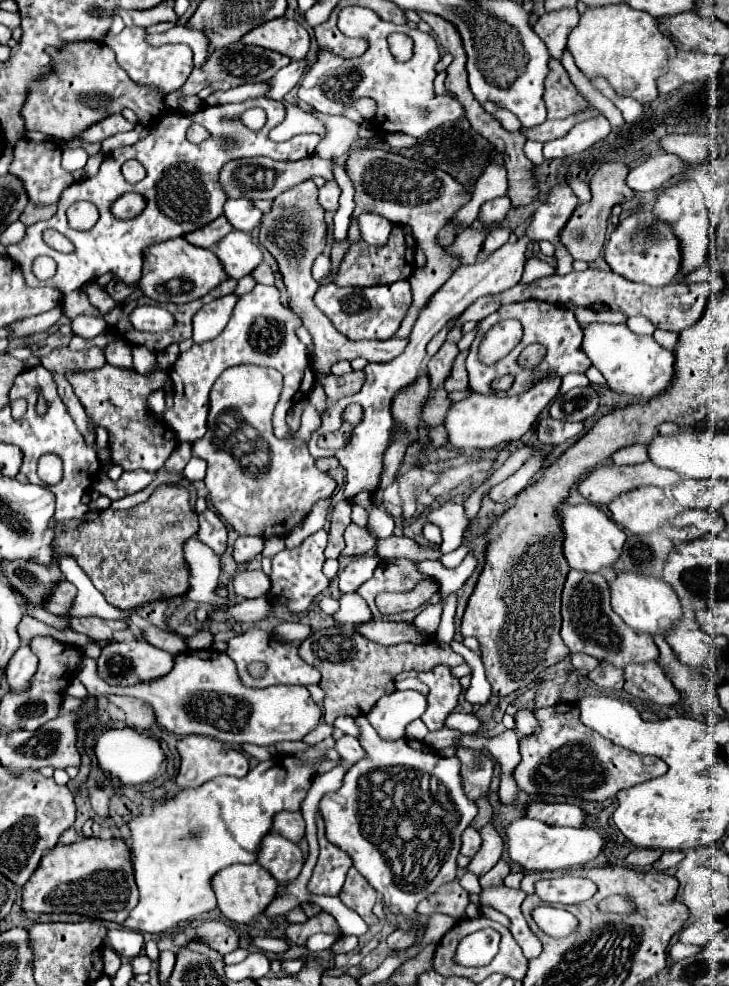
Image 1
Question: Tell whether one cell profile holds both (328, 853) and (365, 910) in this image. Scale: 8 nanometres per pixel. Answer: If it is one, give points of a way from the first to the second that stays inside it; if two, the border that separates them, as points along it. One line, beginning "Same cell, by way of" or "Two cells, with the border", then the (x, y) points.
Two cells, with the border (339, 896), (339, 893), (341, 892), (343, 885), (345, 884), (347, 873), (349, 872), (349, 869), (353, 866)

